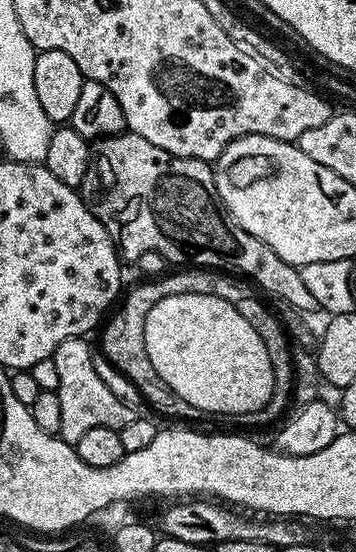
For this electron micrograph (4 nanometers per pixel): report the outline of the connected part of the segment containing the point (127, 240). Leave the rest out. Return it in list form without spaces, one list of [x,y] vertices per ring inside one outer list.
[[[126,130],[117,136],[105,136],[92,145],[89,169],[79,191],[91,214],[95,214],[99,222],[103,222],[107,234],[117,245],[118,253],[126,261],[129,259],[129,262],[136,262],[139,254],[154,252],[163,254],[170,265],[224,270],[241,278],[250,276],[263,291],[278,296],[281,304],[290,304],[292,308],[306,314],[318,311],[315,297],[307,290],[300,271],[294,265],[283,262],[283,258],[279,258],[279,254],[275,254],[275,250],[271,250],[267,242],[259,242],[255,234],[247,234],[243,226],[227,218],[215,187],[212,167],[206,161],[167,154],[167,150],[159,150],[159,146],[147,142],[147,138],[139,138],[139,134]]]

